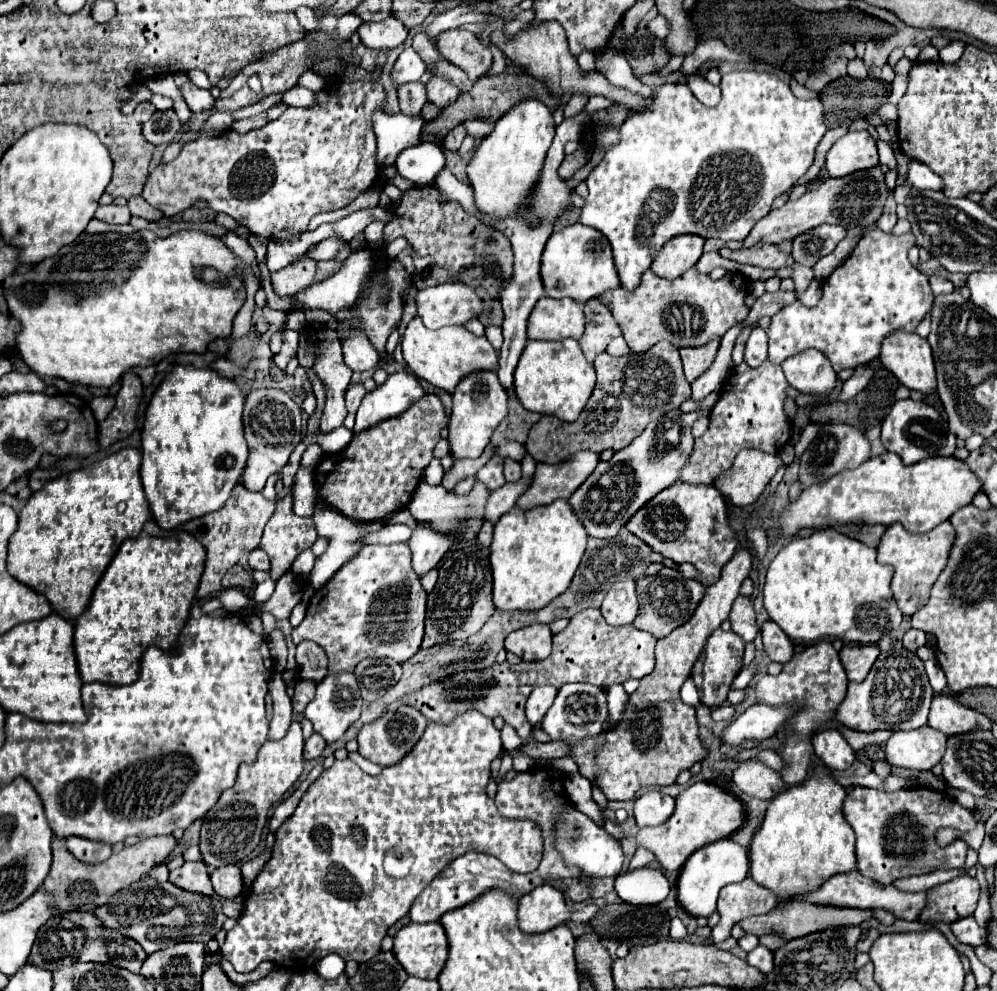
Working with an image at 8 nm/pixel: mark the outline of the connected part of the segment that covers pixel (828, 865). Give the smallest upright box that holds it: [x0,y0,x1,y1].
[748,766,854,902]

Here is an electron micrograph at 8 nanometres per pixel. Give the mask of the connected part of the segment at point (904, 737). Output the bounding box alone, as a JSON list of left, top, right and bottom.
[884,726,946,770]

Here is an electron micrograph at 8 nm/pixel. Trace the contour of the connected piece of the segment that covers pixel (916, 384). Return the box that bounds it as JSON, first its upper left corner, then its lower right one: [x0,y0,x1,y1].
[880,330,936,390]

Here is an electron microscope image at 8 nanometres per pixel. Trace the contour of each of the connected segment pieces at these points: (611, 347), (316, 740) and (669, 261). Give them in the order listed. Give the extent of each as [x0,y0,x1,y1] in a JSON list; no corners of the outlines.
[[606,336,630,356],[304,732,326,760],[650,234,704,278]]

